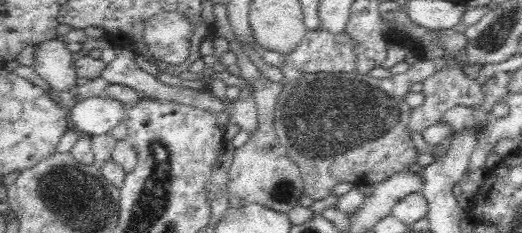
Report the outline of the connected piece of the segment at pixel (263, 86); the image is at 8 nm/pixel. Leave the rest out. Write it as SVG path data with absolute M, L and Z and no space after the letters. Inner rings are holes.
M236 53L237 66L246 82L255 88L254 103L258 115L259 126L250 134L247 143L235 149L235 157L230 173L230 206L246 206L259 203L277 211L288 213L298 205L299 197L303 194L303 180L295 163L288 157L286 147L279 143L273 131L273 109L279 95L283 93L283 85L271 82L261 76L262 71L251 62L247 53Z

